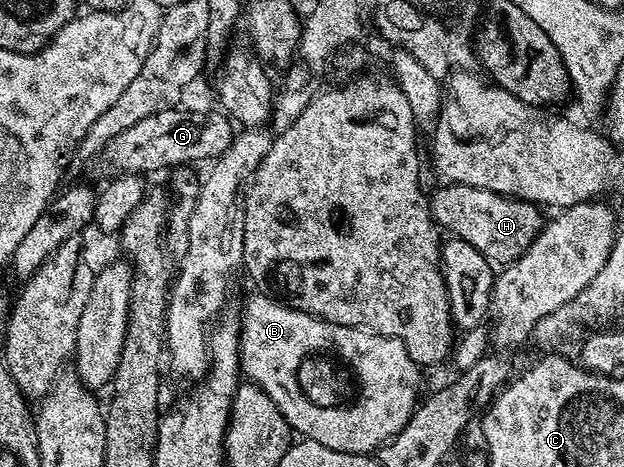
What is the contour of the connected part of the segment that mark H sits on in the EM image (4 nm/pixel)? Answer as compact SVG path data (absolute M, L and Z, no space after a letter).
M461 183L443 186L430 195L433 219L445 232L449 231L449 236L474 245L474 249L482 252L493 264L515 262L538 238L545 226L546 219L540 216L541 208L526 199L499 195L490 189L478 189Z

